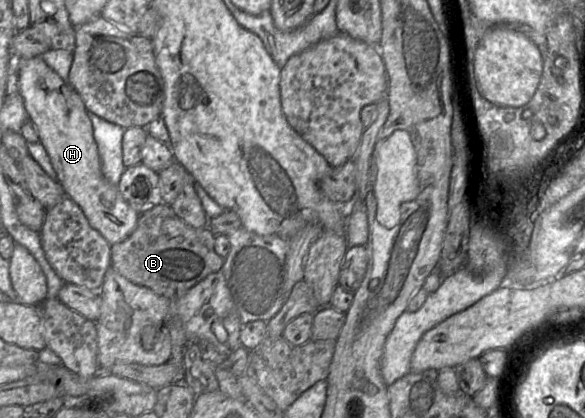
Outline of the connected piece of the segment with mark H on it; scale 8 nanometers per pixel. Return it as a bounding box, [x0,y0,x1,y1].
[16,58,140,244]

